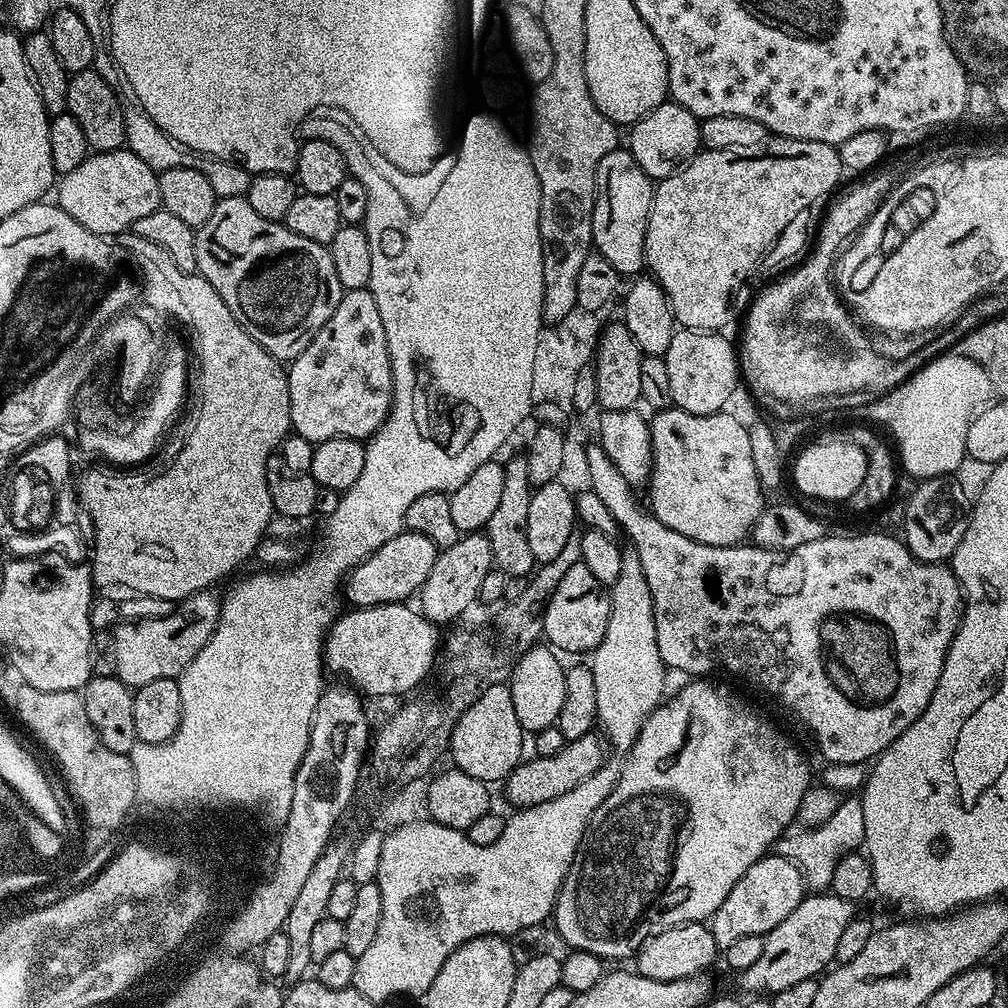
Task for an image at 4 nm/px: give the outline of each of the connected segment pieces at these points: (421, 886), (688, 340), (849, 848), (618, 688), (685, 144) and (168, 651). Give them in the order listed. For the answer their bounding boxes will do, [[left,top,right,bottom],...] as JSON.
[[352,755,624,1006],[662,330,738,414],[778,795,866,894],[590,546,666,754],[626,102,701,182],[111,590,220,690]]

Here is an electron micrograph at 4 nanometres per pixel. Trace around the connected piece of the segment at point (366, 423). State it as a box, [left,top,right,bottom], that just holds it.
[287,287,392,445]

